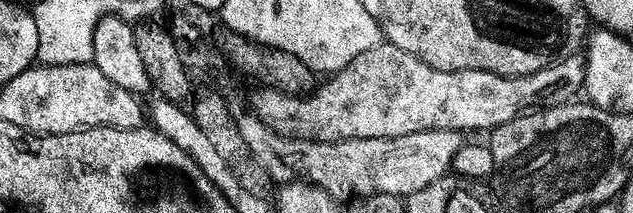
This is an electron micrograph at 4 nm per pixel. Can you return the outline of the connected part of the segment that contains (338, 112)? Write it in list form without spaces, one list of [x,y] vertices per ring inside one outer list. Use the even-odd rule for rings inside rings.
[[[380,43],[369,51],[357,55],[345,67],[322,84],[312,95],[288,95],[278,91],[259,91],[253,102],[254,112],[280,137],[309,141],[343,141],[351,139],[396,139],[418,132],[445,131],[462,135],[479,133],[482,129],[499,129],[510,121],[518,122],[521,115],[534,105],[563,107],[574,102],[584,92],[587,63],[582,56],[571,57],[560,65],[544,67],[530,77],[502,77],[480,69],[463,69],[459,73],[437,71],[421,59],[401,51],[401,47]]]

